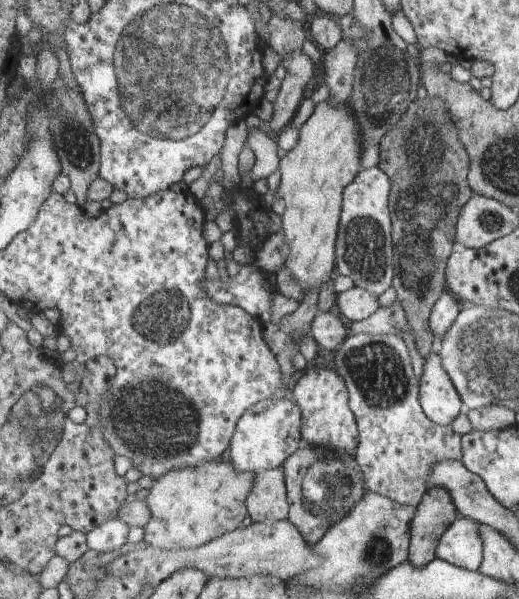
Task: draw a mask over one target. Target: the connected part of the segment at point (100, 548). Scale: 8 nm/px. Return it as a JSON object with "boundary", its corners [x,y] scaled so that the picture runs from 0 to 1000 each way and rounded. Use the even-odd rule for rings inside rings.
{"boundary":[[[227,861],[168,890],[168,905],[173,917],[204,925],[235,915],[247,905],[247,891],[250,875]]]}

